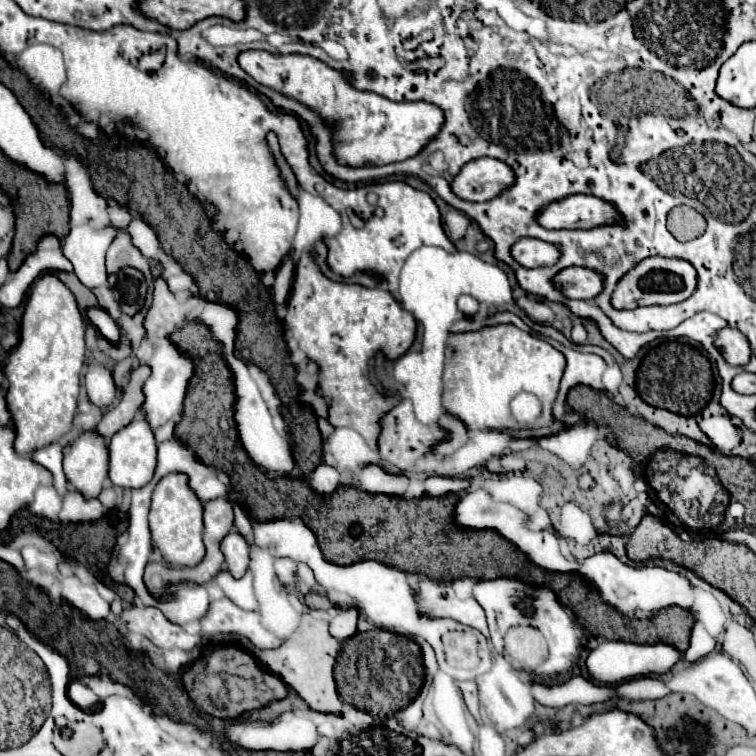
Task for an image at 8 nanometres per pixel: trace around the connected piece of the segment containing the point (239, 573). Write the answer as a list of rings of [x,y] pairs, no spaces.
[[[233,531],[223,539],[221,551],[225,555],[227,571],[235,579],[241,579],[247,571],[247,565],[249,565],[249,545],[247,545],[247,541],[239,533]]]

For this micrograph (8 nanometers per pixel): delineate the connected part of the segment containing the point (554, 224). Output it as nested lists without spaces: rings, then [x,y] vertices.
[[[569,195],[537,213],[537,223],[545,229],[591,229],[617,219],[617,209],[593,195]]]

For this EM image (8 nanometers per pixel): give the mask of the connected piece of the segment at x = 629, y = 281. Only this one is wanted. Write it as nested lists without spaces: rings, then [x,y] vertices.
[[[647,257],[633,271],[627,271],[615,285],[611,293],[611,305],[615,309],[637,309],[643,305],[671,305],[685,301],[697,285],[697,275],[691,263],[683,259],[667,259],[667,257]]]

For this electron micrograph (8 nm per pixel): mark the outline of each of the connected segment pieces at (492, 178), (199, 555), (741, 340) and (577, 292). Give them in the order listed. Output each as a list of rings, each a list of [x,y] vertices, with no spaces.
[[[481,157],[465,163],[453,177],[453,193],[465,201],[489,201],[513,183],[513,171],[499,159]]]
[[[167,475],[157,483],[149,513],[149,529],[155,547],[163,555],[163,561],[169,563],[169,567],[193,567],[205,557],[205,545],[201,541],[203,505],[197,499],[197,495],[189,489],[185,475]]]
[[[725,327],[725,329],[717,331],[713,345],[719,349],[719,353],[723,355],[723,359],[729,365],[745,365],[751,357],[749,341],[739,329]]]
[[[567,267],[553,277],[555,287],[567,299],[595,299],[603,289],[603,277],[585,267]]]

